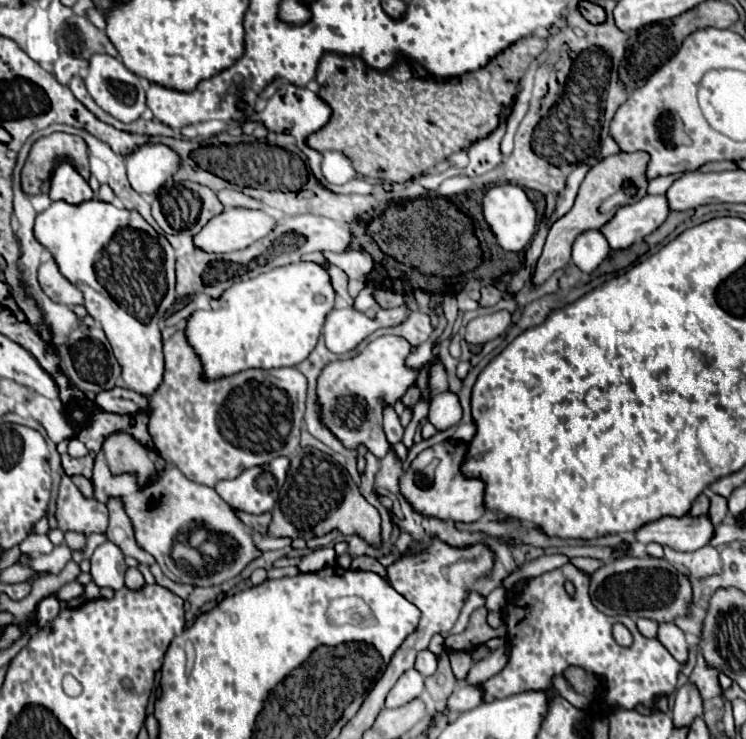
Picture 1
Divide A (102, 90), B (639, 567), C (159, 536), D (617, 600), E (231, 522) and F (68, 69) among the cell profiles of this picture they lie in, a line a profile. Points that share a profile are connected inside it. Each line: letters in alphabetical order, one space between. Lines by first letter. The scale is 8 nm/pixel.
A
B D
C E
F

